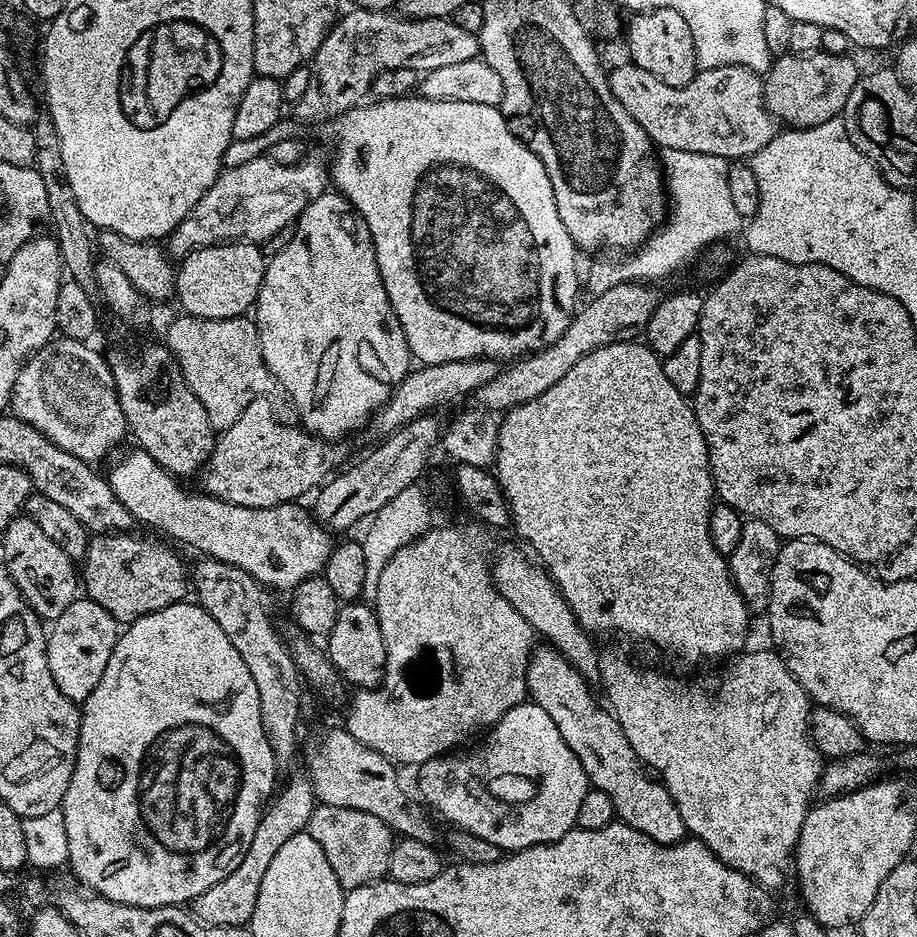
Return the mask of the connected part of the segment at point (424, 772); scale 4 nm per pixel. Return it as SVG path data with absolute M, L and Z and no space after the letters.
M525 702L506 710L484 738L477 748L469 752L456 750L419 765L419 795L423 803L433 813L436 811L438 815L445 816L457 829L486 839L508 854L539 844L554 844L571 832L576 827L578 810L590 785L586 770L582 770L582 762L578 762L574 750L566 746L566 738L562 738L558 726L554 726L554 718L550 718L542 706Z

